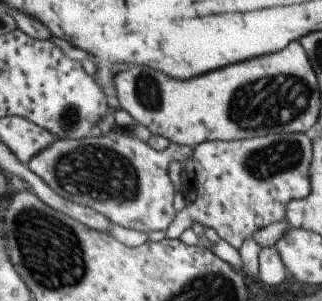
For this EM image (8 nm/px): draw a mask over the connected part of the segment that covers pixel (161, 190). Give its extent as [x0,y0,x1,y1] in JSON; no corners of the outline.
[27,128,194,233]

